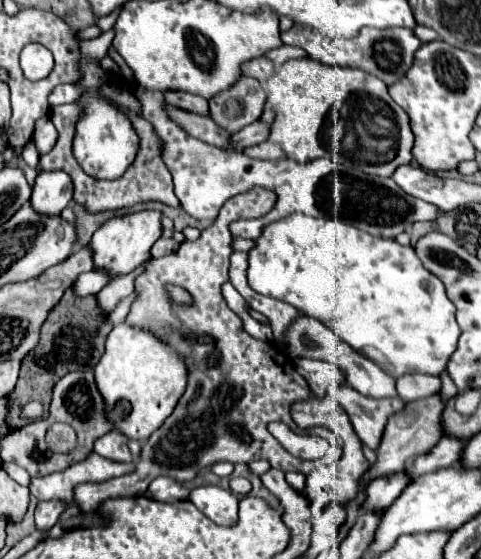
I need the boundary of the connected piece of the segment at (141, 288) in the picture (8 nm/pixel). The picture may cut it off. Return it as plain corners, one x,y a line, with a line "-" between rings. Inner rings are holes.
252,189
242,197
232,197
220,209
216,221
206,227
196,241
186,241
176,253
154,259
136,279
138,297
132,303
126,321
130,321
130,325
146,327
182,353
190,369
188,387
174,413
156,433
152,433
150,439
144,441
138,469
134,473
74,487
74,501
82,513
96,511
102,501
112,497
146,493
150,481
158,475
174,477
180,483
192,481
198,471
212,467
218,461
250,463
256,459
268,459
274,469
296,469
304,475
314,469
312,461
290,455
266,429
270,421
294,425
290,413
286,413
286,405
294,399
310,397
306,379
294,369
282,349
276,349
276,345
272,347
268,341
258,341
244,331
240,317
226,305
220,291
222,283
228,281
230,255
234,253
230,223
236,219
262,217
272,205
274,193
266,193
266,189
-
166,283
176,283
188,289
194,297
194,305
174,305
164,293

